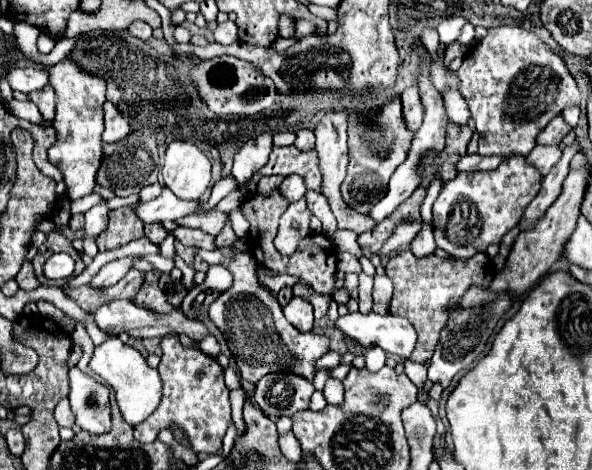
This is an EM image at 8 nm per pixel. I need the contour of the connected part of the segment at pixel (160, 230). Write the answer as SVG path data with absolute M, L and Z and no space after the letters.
M157 222L145 224L145 236L147 236L153 244L161 244L161 242L165 240L165 236L167 236L167 230L165 230L161 224L157 224Z

